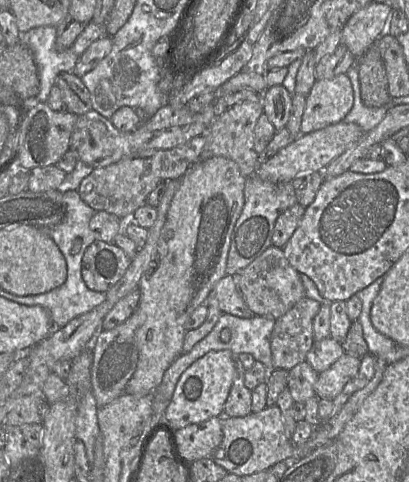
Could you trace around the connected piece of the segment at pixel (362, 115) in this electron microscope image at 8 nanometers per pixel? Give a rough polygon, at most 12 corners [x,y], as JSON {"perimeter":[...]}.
{"perimeter":[[357,66],[346,75],[353,89],[353,107],[343,119],[364,132],[375,128],[393,106],[367,107],[361,99]]}

